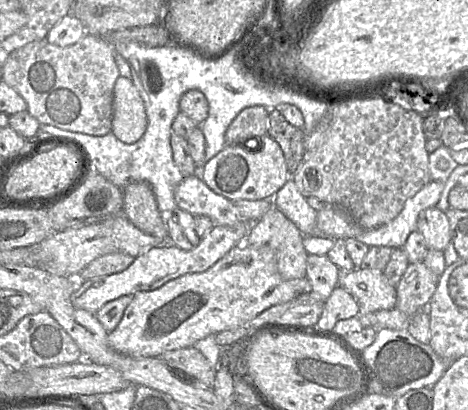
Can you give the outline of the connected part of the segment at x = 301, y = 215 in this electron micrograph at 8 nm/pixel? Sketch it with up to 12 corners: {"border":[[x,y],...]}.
{"border":[[292,178],[273,204],[303,235],[316,231],[318,211]]}

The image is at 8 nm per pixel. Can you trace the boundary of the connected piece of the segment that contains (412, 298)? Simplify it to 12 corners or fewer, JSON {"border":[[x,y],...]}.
{"border":[[410,263],[396,286],[407,316],[429,303],[440,277]]}

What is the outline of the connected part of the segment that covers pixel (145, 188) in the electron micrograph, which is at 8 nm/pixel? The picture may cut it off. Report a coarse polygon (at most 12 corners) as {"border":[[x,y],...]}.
{"border":[[149,182],[123,189],[122,213],[140,230],[169,241]]}

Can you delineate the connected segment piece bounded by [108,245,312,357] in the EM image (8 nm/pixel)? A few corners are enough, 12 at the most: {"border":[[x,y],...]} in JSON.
{"border":[[269,245],[134,294],[108,333],[158,357],[311,291]]}

